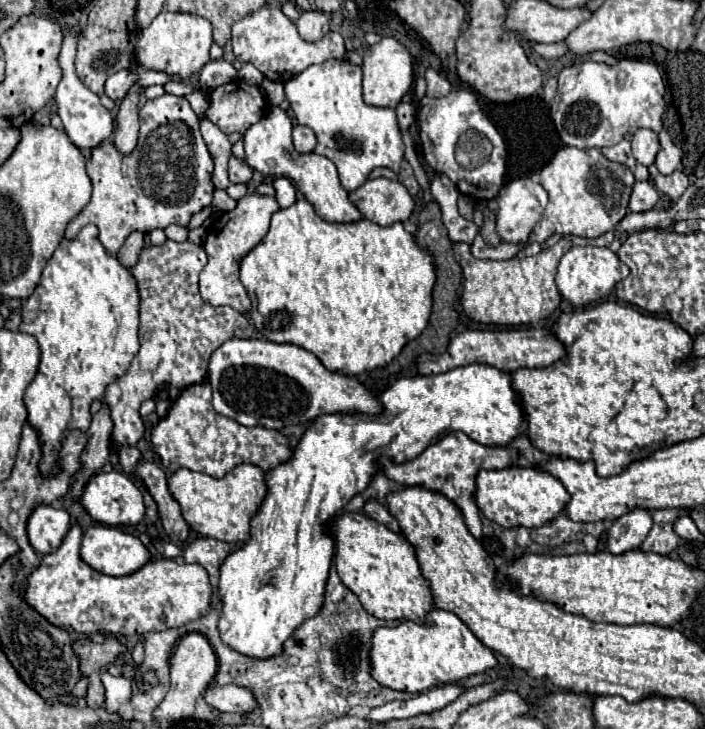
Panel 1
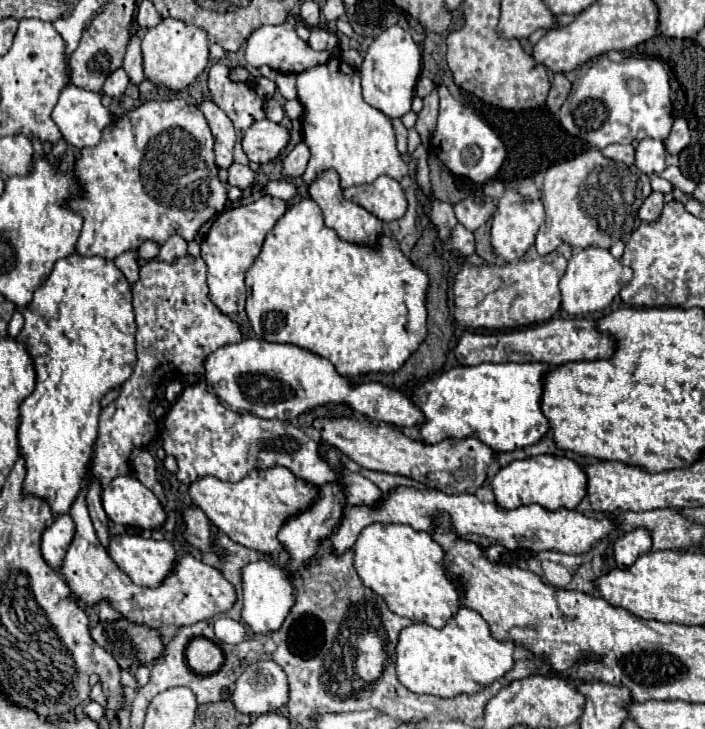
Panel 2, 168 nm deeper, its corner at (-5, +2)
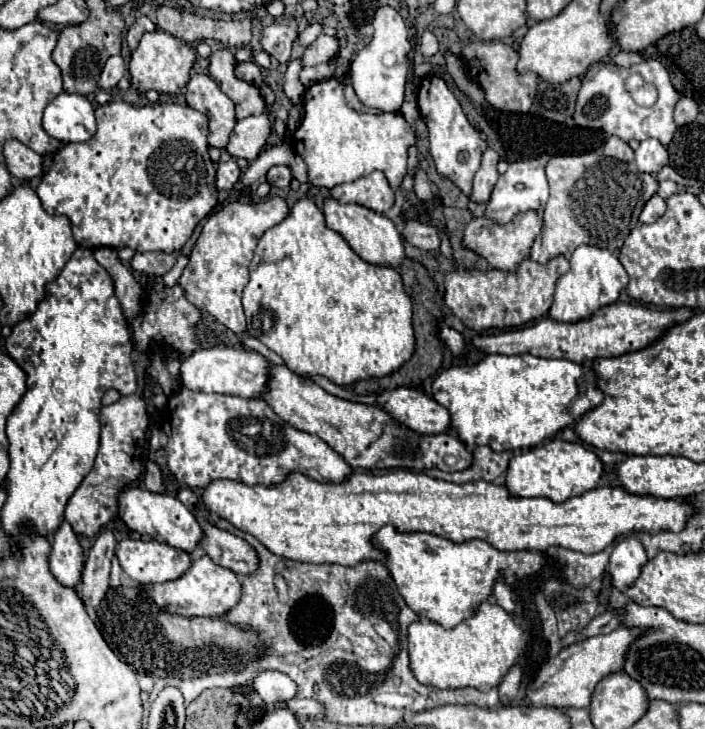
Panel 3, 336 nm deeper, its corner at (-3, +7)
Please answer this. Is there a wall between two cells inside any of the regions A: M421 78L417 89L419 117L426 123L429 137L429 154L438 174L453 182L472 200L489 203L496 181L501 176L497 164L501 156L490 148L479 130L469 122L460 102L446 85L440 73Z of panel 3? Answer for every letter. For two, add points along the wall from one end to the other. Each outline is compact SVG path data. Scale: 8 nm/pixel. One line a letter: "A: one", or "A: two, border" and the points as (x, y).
A: two, border (487, 144), (482, 150), (478, 167), (474, 173), (469, 197)

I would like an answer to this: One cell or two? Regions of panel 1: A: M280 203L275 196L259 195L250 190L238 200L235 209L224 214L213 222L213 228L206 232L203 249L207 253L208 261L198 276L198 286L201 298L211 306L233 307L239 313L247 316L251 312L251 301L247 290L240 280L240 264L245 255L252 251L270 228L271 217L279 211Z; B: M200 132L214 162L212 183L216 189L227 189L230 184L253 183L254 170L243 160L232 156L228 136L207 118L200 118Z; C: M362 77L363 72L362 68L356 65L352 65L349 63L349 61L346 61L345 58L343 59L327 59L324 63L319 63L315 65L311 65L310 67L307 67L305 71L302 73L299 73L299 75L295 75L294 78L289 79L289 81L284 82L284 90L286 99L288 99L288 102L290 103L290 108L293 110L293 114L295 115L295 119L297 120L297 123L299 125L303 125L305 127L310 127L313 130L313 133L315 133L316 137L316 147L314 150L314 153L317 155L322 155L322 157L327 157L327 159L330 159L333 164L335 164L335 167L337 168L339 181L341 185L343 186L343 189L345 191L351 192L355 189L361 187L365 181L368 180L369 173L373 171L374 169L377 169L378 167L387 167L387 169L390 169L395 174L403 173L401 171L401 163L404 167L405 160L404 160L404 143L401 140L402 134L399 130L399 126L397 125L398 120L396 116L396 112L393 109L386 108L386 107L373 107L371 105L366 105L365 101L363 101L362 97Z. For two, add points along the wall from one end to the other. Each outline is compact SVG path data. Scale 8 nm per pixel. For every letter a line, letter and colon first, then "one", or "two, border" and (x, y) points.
A: one
B: two, border (232, 156), (227, 161), (227, 176), (230, 183)
C: one

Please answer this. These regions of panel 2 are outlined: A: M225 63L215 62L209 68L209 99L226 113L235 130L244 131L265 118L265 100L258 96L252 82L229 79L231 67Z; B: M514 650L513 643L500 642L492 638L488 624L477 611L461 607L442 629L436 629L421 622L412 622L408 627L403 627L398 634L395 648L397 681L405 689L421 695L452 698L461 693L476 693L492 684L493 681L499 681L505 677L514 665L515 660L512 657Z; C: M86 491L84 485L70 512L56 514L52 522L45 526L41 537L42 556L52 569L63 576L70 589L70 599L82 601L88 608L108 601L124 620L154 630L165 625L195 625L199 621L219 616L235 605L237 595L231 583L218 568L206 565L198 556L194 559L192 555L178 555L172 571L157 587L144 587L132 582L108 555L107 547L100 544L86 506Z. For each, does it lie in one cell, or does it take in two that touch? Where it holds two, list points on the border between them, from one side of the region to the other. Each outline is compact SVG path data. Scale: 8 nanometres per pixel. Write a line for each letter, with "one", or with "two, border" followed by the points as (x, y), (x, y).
A: one
B: one
C: two, border (69, 513), (74, 523), (74, 532), (59, 565), (59, 570)

